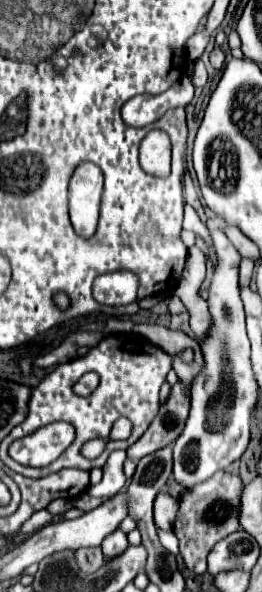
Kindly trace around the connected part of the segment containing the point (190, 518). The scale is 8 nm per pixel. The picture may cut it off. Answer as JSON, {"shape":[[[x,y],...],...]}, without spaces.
{"shape":[[[216,472],[210,480],[204,484],[196,484],[180,498],[180,508],[174,520],[174,534],[180,540],[180,554],[186,564],[186,568],[194,574],[206,572],[206,556],[212,550],[212,546],[232,534],[234,530],[240,530],[238,524],[238,512],[240,512],[240,492],[242,492],[242,480],[230,472]]]}

